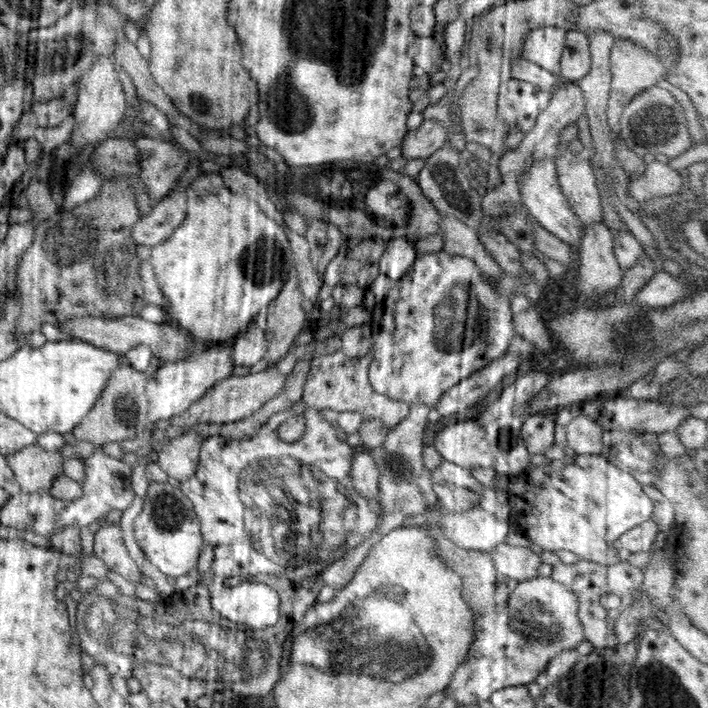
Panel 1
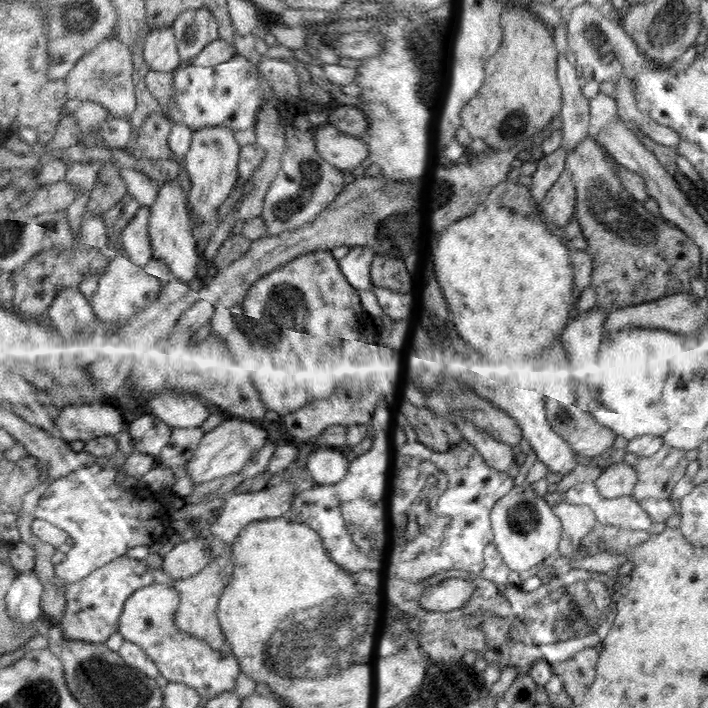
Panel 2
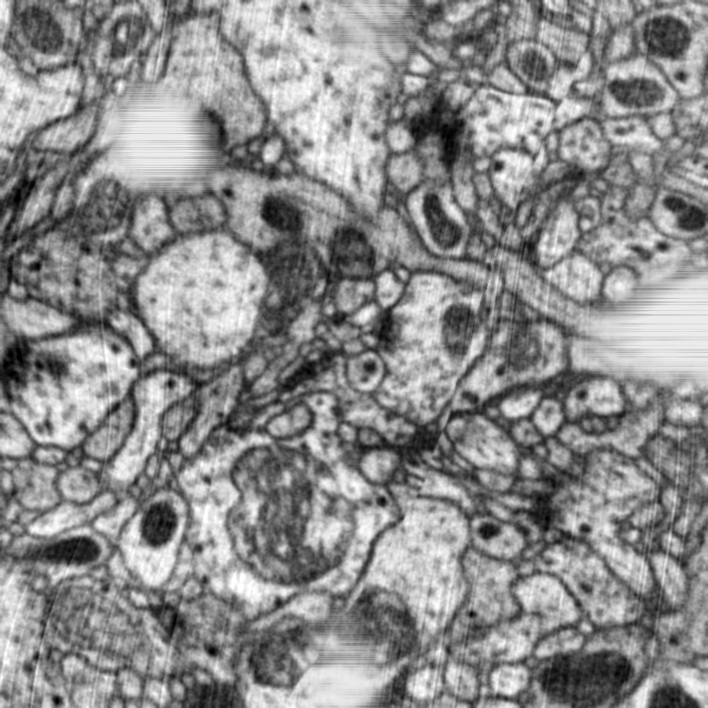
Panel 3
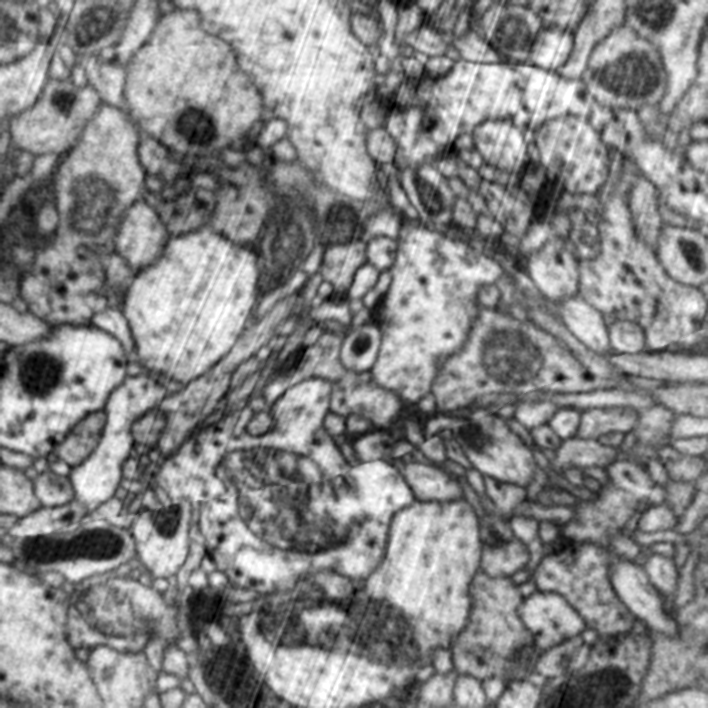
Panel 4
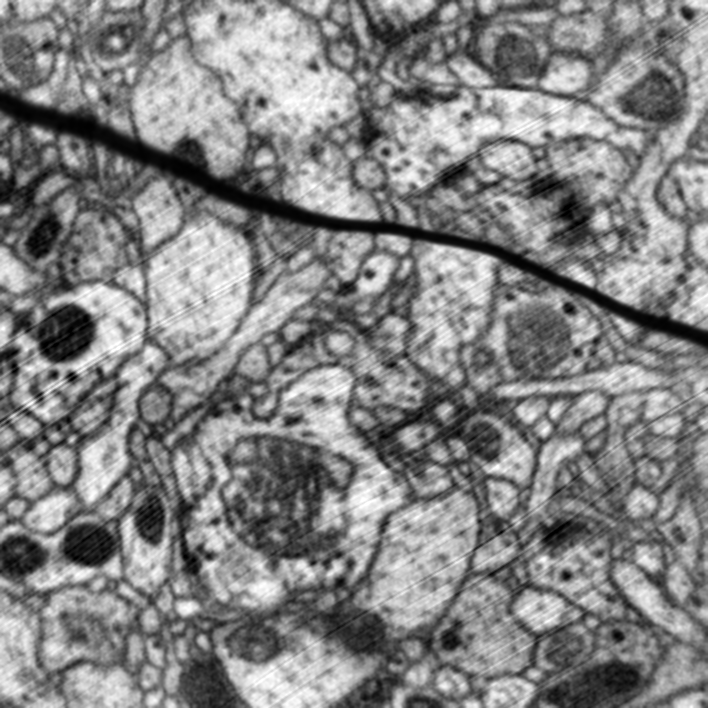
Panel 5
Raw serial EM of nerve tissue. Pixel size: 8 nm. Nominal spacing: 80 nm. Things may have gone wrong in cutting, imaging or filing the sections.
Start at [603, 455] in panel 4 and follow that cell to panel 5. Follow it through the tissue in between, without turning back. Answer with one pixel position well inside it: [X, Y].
[551, 456]

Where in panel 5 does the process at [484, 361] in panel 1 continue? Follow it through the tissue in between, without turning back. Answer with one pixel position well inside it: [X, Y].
[457, 268]

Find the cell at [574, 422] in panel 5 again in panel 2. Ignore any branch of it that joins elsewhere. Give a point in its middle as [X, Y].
[82, 423]

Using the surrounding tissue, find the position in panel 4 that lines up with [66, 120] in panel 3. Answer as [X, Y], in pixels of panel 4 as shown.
[33, 115]

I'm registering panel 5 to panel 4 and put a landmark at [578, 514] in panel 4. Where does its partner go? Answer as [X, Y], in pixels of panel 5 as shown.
[567, 505]

